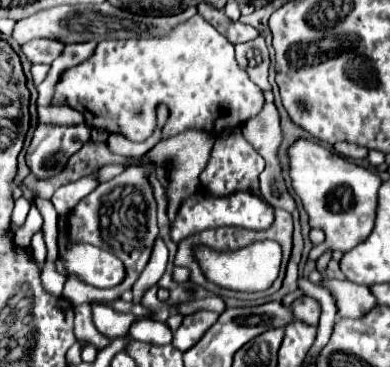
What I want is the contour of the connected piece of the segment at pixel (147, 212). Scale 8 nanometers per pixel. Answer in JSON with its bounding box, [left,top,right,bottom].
[63,167,157,305]

